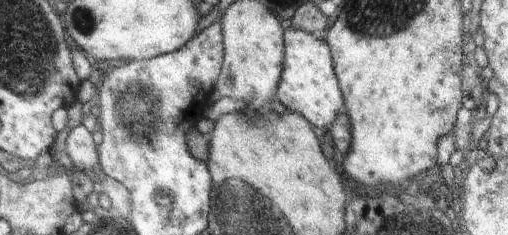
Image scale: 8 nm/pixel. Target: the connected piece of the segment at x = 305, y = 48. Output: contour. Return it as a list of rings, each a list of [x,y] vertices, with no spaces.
[[[293,27],[284,32],[284,40],[284,71],[277,87],[276,99],[289,111],[300,113],[316,128],[332,126],[342,108],[345,109],[345,98],[337,80],[336,66],[332,64],[332,50],[328,48],[326,40],[314,38],[314,34],[306,34]]]

